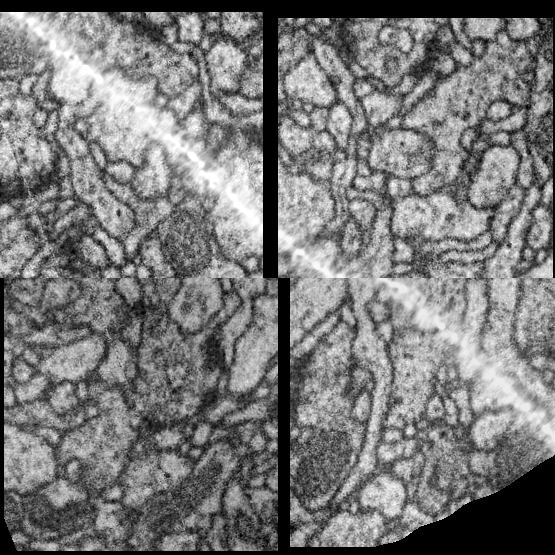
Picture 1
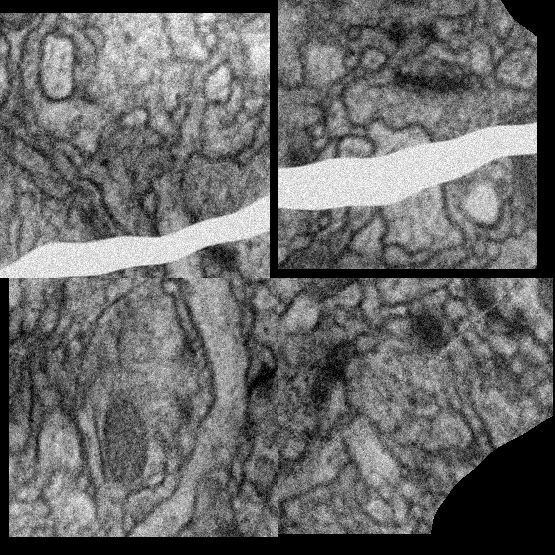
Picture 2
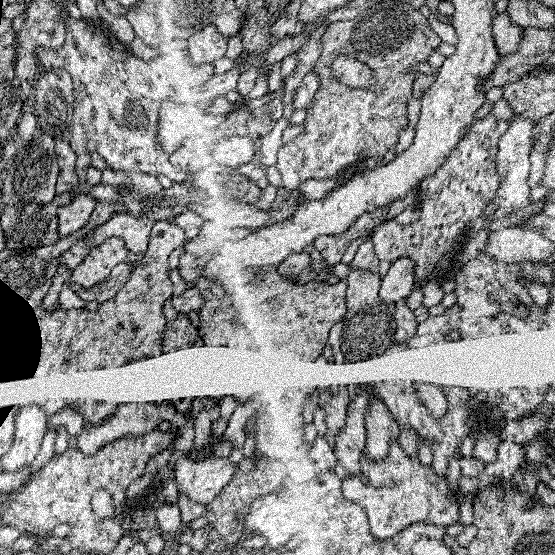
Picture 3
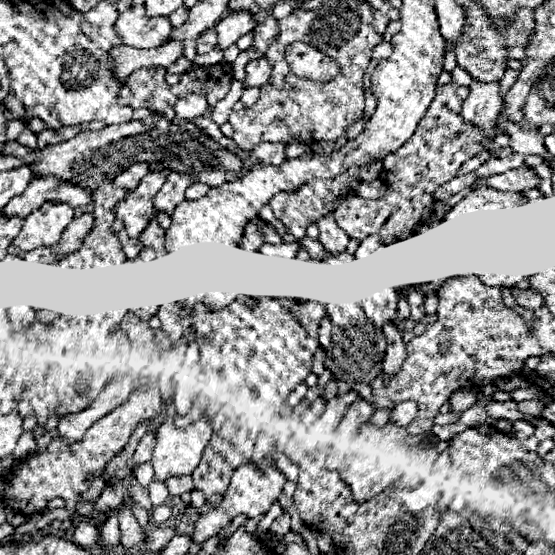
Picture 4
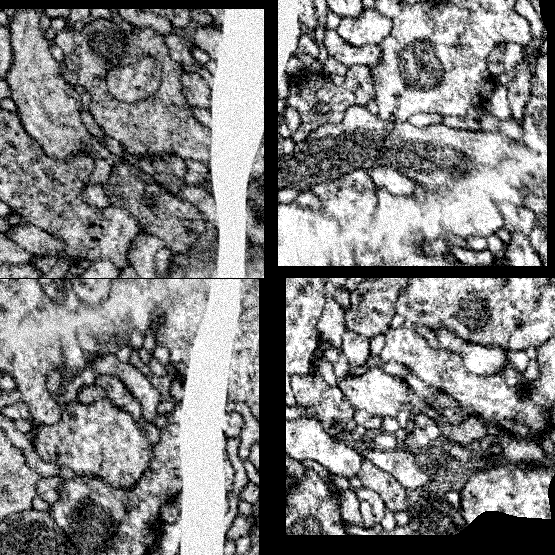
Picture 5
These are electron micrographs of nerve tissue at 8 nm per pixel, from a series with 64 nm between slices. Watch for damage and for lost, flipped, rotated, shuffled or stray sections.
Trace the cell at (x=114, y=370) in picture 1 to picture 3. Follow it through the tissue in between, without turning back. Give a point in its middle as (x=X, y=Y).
(x=515, y=145)

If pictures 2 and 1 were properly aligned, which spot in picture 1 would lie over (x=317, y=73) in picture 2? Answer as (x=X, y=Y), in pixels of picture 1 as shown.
(x=228, y=71)

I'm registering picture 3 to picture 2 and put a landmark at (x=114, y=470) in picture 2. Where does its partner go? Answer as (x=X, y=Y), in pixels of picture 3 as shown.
(x=392, y=8)

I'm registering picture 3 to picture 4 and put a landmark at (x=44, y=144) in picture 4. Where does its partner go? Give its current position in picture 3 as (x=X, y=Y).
(x=105, y=181)

